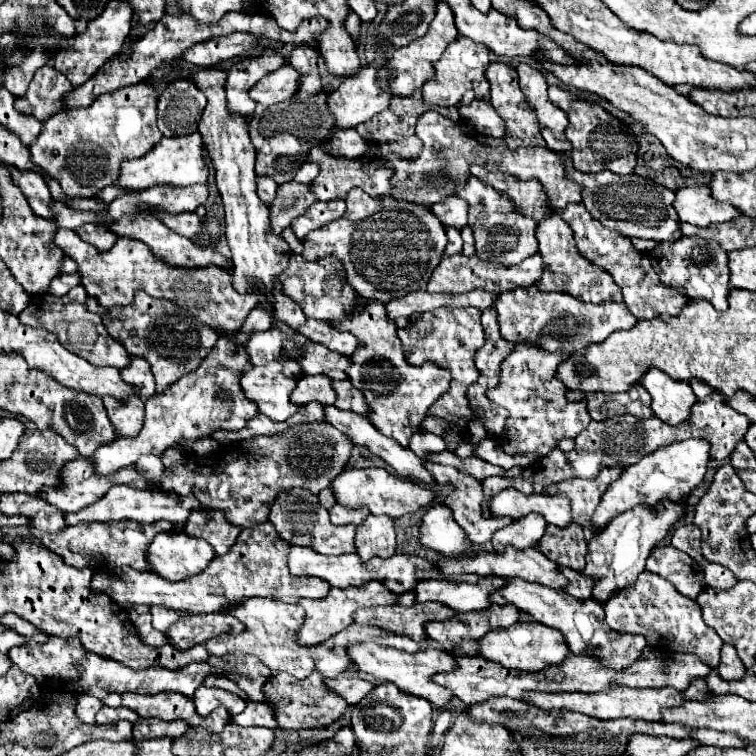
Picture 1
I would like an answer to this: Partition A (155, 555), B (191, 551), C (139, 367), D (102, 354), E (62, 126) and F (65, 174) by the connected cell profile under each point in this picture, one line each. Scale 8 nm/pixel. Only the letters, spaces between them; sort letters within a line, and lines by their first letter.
A B
C
D
E F

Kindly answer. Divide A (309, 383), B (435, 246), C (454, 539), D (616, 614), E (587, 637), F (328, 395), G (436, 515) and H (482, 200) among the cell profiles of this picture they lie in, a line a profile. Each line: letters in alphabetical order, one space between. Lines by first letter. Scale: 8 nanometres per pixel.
A F
B
C G
D
E
H

